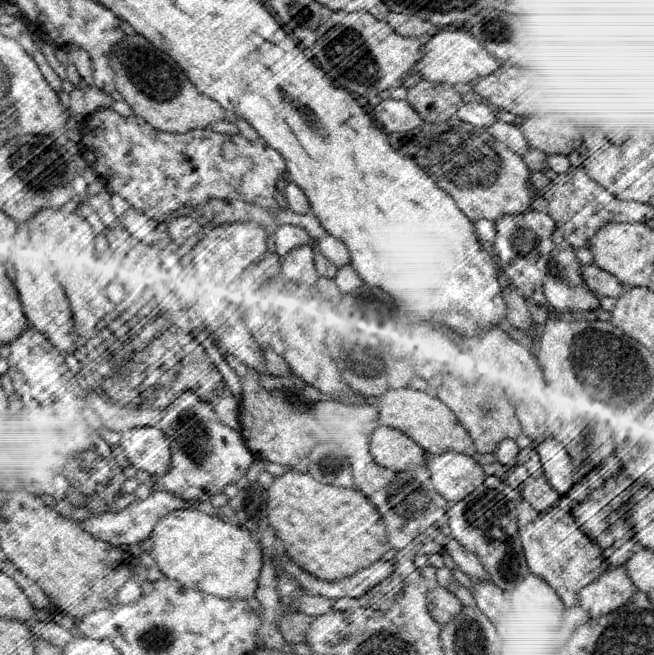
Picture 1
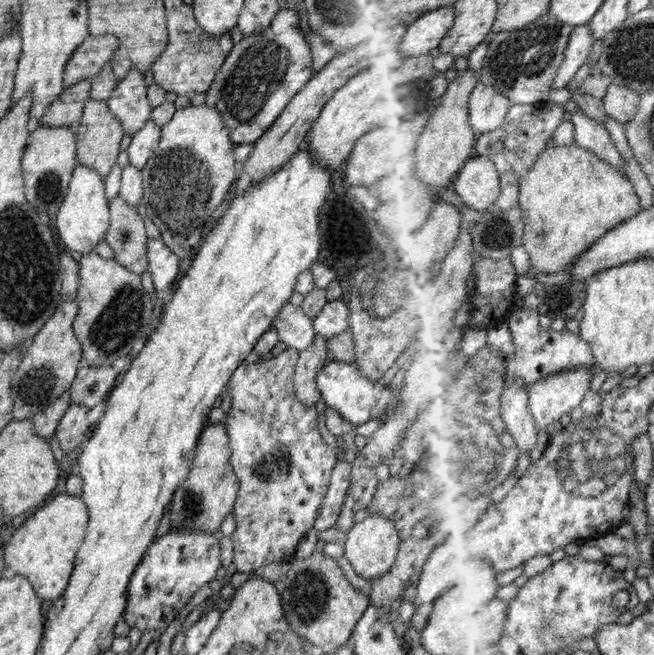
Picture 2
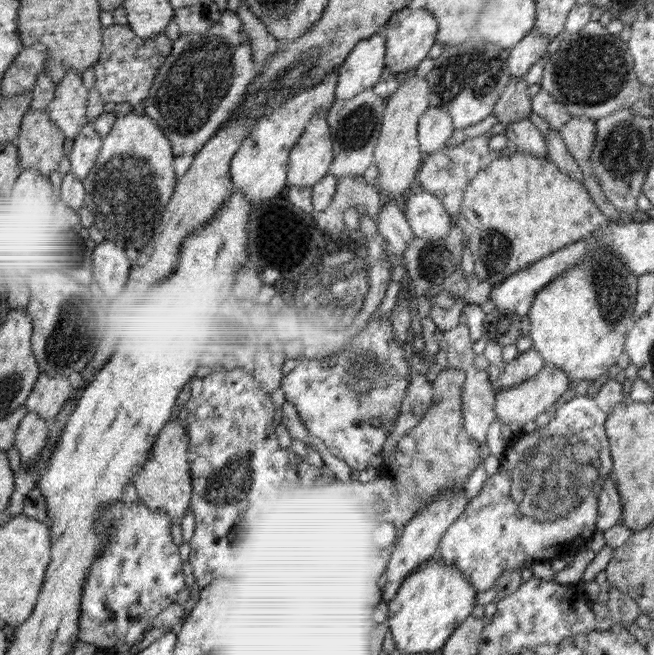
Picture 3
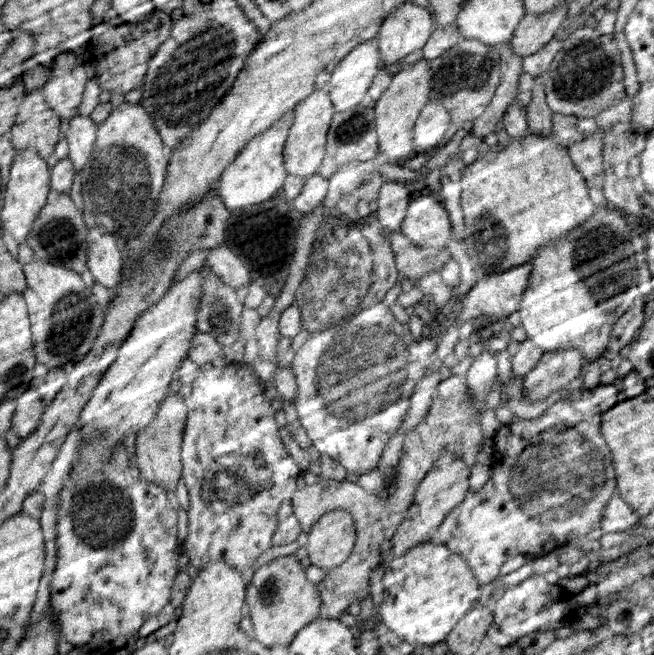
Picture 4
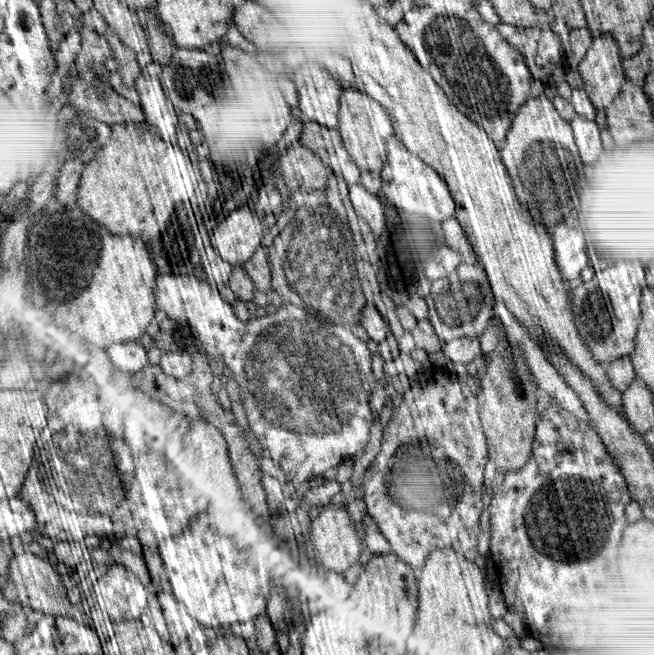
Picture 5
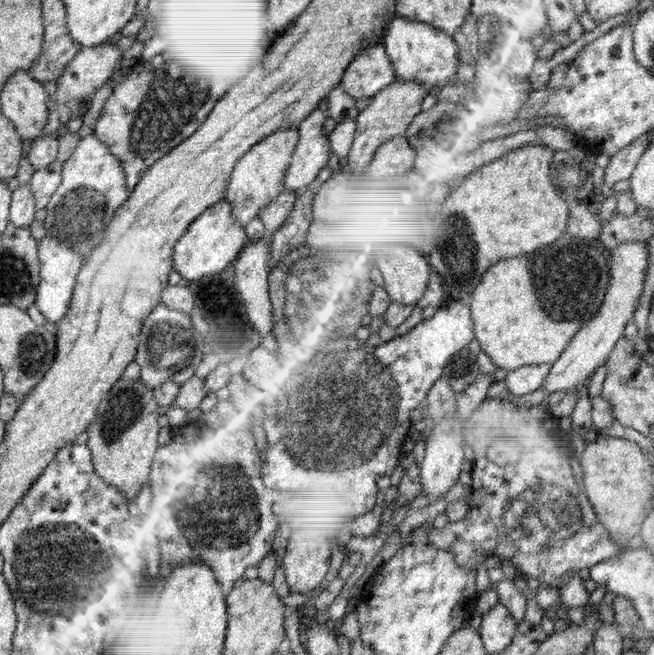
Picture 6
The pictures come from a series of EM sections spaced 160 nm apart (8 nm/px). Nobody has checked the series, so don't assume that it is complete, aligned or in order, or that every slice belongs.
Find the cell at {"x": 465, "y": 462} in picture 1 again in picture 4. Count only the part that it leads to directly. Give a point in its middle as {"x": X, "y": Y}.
{"x": 434, "y": 121}

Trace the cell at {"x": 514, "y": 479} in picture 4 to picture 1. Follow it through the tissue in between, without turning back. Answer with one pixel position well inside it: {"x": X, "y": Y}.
{"x": 62, "y": 456}

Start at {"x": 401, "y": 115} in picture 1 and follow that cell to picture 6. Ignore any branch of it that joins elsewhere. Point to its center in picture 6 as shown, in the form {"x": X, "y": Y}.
{"x": 59, "y": 265}

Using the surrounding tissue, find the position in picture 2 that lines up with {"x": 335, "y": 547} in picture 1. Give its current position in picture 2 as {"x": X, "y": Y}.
{"x": 591, "y": 207}

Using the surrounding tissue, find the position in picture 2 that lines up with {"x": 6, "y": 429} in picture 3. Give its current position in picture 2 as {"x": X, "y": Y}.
{"x": 48, "y": 405}

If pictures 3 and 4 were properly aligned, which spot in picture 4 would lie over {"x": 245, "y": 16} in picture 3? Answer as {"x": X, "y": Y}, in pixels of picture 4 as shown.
{"x": 245, "y": 16}

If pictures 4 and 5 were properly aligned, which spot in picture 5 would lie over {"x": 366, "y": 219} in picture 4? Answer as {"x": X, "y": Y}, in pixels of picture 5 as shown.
{"x": 296, "y": 226}

